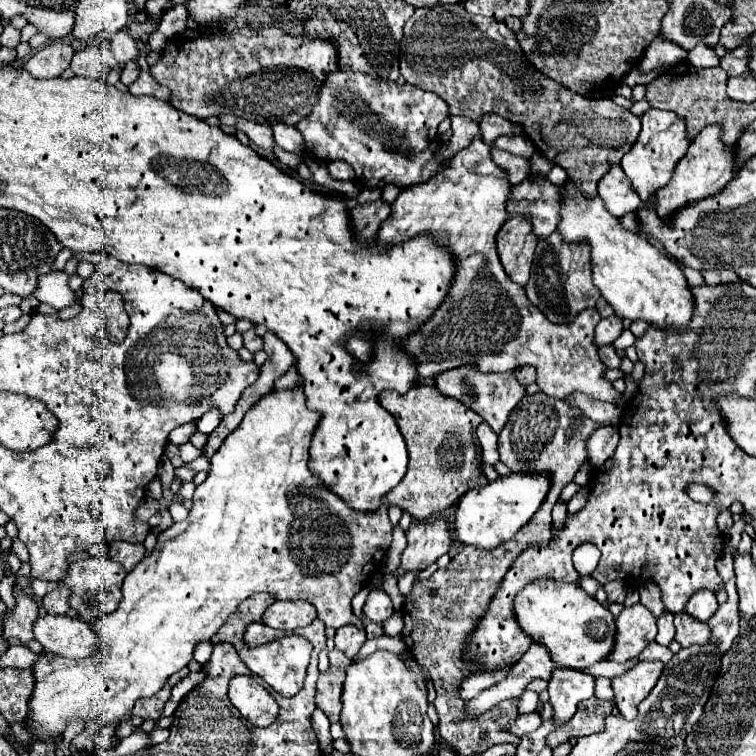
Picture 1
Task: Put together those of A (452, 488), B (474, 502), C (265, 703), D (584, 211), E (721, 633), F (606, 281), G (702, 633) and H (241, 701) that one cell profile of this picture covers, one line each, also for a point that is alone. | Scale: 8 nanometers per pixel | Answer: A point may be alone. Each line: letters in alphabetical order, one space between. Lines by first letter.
A
B
C H
D F
E
G

